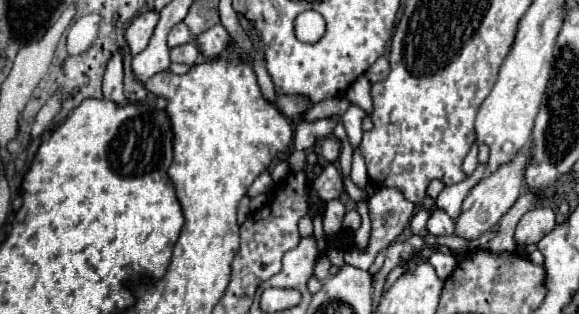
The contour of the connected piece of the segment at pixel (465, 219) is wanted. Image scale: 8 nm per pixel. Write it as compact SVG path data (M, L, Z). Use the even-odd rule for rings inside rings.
M528 151L522 153L522 155L516 155L512 159L512 163L506 163L502 165L496 173L488 175L486 179L482 179L470 193L468 197L464 199L462 203L462 211L456 219L456 235L466 239L466 241L472 241L476 237L480 237L482 233L490 231L502 217L504 213L516 203L516 199L520 197L520 183L524 181L524 165L528 165Z

